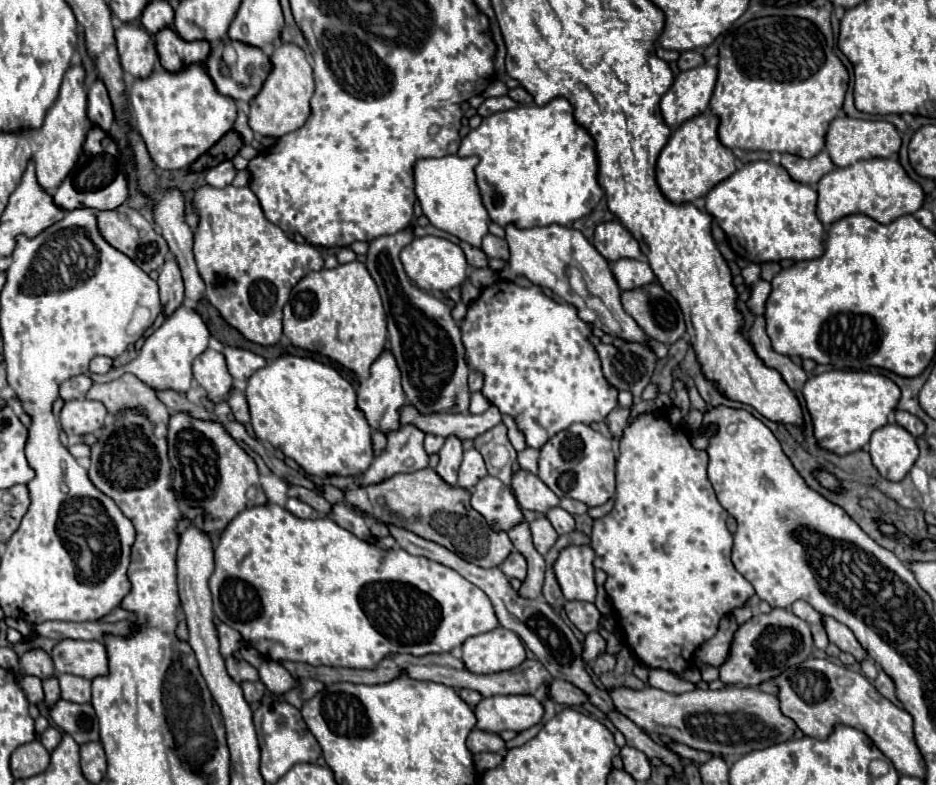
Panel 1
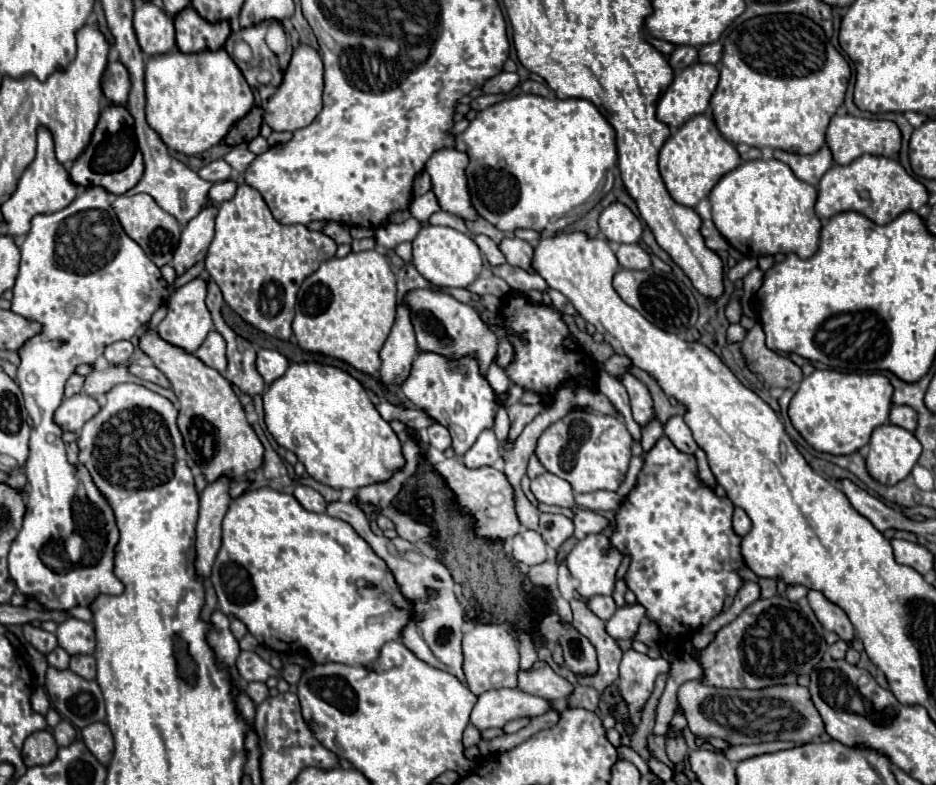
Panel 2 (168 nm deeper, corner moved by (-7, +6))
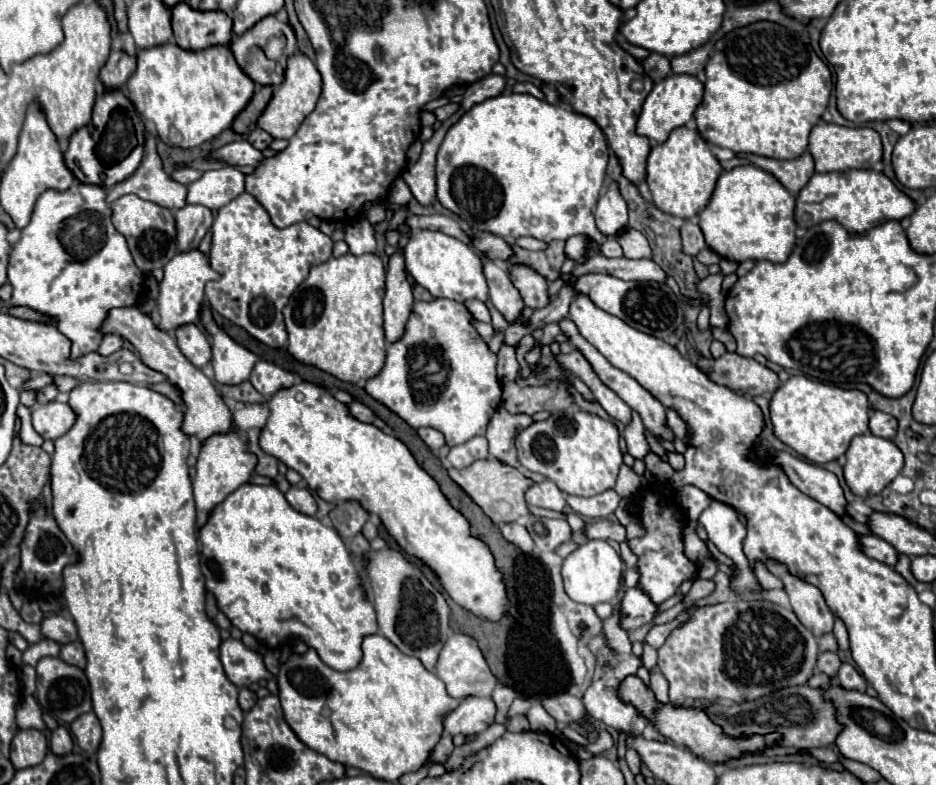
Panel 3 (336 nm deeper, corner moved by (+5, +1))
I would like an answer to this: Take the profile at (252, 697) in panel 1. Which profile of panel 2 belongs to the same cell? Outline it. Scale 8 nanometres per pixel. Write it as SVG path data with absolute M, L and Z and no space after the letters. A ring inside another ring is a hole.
M248 682L244 686L244 692L250 696L250 700L258 706L264 698L268 698L268 686L264 682Z

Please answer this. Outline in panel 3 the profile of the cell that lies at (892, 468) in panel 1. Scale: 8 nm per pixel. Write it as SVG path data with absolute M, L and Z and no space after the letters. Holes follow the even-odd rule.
M864 433L864 435L858 435L856 439L852 439L852 443L846 451L844 477L846 477L846 483L850 485L854 495L862 495L862 497L878 495L902 471L902 465L904 465L904 455L896 447L894 441L884 439L884 437L876 437L872 433Z

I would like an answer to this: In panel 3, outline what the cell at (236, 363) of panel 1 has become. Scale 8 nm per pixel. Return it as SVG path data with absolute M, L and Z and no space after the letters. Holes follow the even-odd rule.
M258 361L250 373L250 383L254 389L264 397L270 399L280 387L288 387L294 383L292 373L284 371L282 367L270 363L270 361Z

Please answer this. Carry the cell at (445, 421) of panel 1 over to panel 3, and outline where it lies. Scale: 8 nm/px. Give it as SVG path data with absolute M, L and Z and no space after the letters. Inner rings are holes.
M360 401L350 403L348 409L350 409L350 415L354 415L354 417L356 417L358 421L362 421L362 423L372 423L372 421L374 421L374 413L372 413L372 409L366 407L366 405L360 403Z

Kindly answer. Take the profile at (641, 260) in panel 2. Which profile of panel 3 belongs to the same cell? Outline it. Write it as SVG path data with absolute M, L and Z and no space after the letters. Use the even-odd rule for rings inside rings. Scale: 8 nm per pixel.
M608 237L604 243L602 243L602 255L604 257L622 257L622 247L620 247L620 243L616 241L616 239L612 239L612 237Z

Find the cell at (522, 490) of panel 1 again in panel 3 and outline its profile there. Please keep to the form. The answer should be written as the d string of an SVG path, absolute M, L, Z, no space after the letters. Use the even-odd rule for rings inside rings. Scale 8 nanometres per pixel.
M544 479L542 483L534 483L526 491L526 503L536 505L536 507L544 507L544 509L552 509L552 511L562 511L566 505L564 493L550 479Z

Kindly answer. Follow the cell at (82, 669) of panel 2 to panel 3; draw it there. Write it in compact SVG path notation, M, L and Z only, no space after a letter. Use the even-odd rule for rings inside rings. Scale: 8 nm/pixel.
M76 641L76 643L68 643L68 645L62 645L60 659L62 659L64 663L74 665L74 667L80 667L80 669L86 667L86 657L84 657L84 649L82 649L82 643L80 643L80 641Z

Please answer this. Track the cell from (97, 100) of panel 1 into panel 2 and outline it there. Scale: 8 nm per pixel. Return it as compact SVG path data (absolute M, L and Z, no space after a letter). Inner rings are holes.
M122 62L108 64L102 78L102 90L110 104L126 104L130 92L130 74Z

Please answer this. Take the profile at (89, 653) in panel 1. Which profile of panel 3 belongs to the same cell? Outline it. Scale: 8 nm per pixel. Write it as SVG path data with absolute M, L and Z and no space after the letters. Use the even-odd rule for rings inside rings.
M48 615L44 621L42 621L42 635L46 639L52 639L60 645L66 645L66 643L74 643L78 639L78 633L76 633L76 625L72 619L64 619L64 615Z

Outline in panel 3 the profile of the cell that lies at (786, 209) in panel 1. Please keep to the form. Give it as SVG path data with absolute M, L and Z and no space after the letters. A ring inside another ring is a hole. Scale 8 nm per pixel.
M744 165L744 167L734 167L732 171L724 171L718 177L716 189L708 201L708 205L700 211L700 229L704 233L706 245L716 251L724 259L732 261L774 261L774 263L784 263L792 247L796 243L796 221L794 221L794 207L796 207L796 197L768 171L756 167L756 165Z

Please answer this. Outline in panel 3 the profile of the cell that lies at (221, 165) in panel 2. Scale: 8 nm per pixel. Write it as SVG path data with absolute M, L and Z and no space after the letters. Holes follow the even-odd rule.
M190 167L172 173L172 179L176 179L178 183L184 183L184 185L190 185L192 181L196 181L196 179L200 179L200 177L202 177L202 171L198 171L198 169L190 169Z

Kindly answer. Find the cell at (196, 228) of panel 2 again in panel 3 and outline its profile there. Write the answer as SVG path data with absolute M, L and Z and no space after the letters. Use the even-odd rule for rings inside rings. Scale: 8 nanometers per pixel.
M186 205L180 211L174 211L174 219L176 219L178 253L196 249L214 221L212 211L204 205Z

